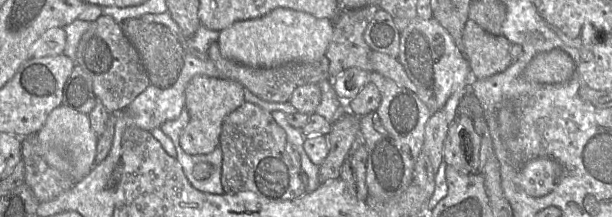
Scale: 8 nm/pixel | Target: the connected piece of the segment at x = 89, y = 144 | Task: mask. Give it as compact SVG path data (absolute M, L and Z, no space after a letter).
M59 106L47 117L44 126L38 131L40 155L46 163L62 173L80 181L89 175L96 165L98 138L91 128L89 115L79 113L69 107Z

